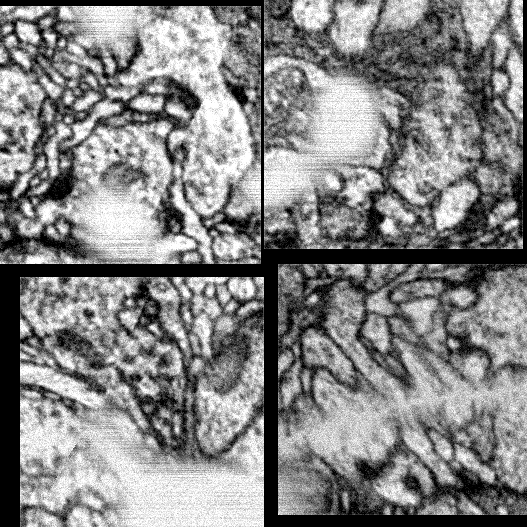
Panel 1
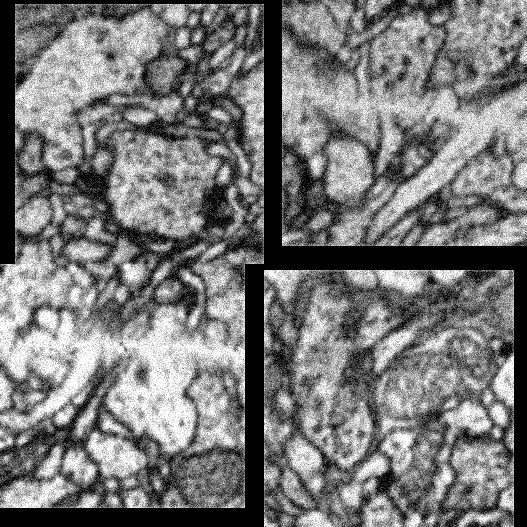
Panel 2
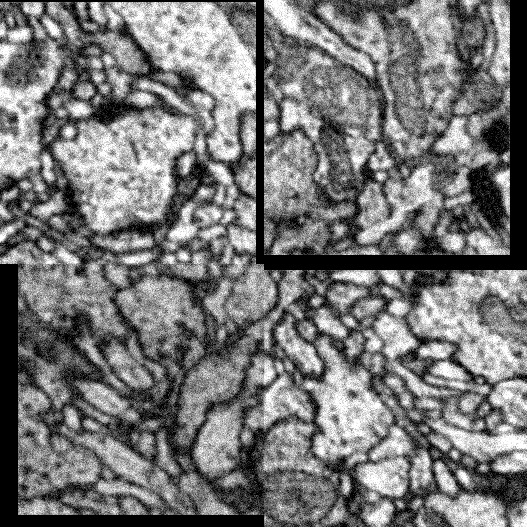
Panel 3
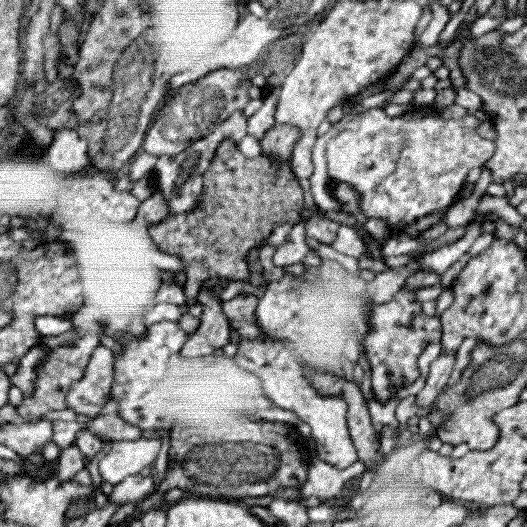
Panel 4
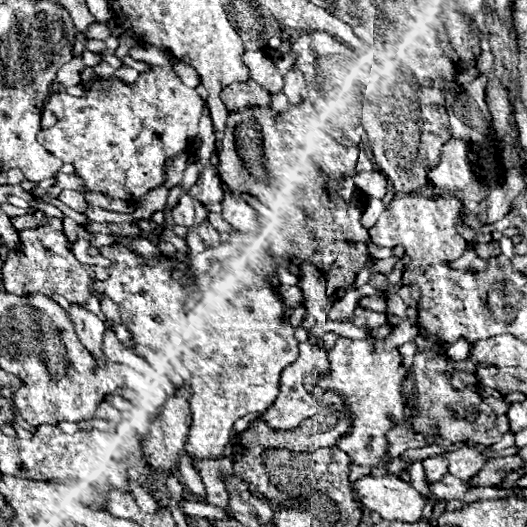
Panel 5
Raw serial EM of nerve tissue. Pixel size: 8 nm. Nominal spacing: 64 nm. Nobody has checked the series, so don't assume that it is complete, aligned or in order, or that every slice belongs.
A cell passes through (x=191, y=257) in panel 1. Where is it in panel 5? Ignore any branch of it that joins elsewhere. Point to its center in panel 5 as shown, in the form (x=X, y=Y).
(x=207, y=190)

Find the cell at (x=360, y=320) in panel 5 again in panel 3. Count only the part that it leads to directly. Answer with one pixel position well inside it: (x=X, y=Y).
(x=373, y=305)

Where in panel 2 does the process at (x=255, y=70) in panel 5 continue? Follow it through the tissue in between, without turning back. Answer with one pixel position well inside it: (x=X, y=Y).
(x=501, y=415)

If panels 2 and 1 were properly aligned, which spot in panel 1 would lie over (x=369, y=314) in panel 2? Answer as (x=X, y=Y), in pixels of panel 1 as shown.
(x=385, y=51)

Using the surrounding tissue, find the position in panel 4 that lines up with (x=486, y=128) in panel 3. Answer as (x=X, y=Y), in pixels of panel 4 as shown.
(x=36, y=152)

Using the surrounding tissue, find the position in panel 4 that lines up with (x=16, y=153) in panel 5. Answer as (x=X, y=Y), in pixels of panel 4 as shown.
(x=521, y=161)

